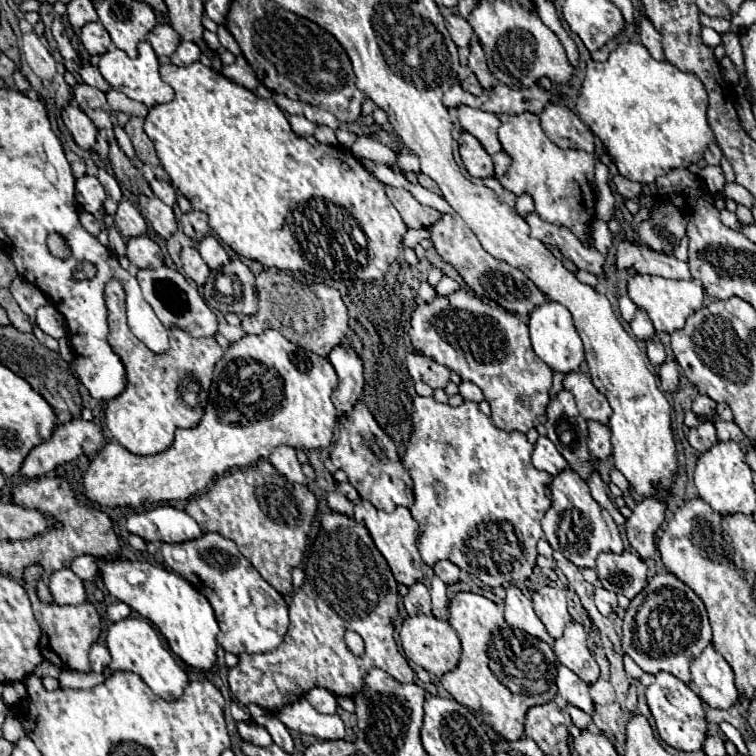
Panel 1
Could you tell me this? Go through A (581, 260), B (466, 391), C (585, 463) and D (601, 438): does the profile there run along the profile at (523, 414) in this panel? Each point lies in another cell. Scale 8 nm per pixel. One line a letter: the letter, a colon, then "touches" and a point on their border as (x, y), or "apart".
A: apart
B: touches (476, 385)
C: touches (545, 410)
D: apart

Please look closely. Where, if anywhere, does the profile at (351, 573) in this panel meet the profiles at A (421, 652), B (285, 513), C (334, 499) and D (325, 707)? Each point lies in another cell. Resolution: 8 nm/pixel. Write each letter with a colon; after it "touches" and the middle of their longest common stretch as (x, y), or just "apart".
A: touches (407, 659)
B: touches (306, 552)
C: touches (341, 513)
D: touches (321, 688)

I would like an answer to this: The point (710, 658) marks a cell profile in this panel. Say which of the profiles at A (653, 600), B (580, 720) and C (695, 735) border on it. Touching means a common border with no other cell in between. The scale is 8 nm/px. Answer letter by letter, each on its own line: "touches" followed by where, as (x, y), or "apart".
A: touches (692, 661)
B: apart
C: touches (695, 692)

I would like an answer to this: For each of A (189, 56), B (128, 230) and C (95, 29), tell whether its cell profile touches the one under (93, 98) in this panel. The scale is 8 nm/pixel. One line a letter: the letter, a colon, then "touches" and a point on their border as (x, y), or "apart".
A: apart
B: apart
C: apart

